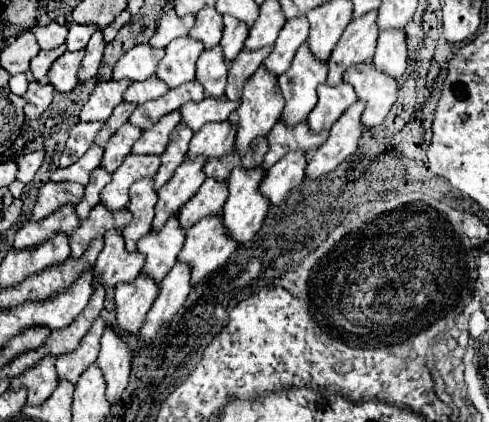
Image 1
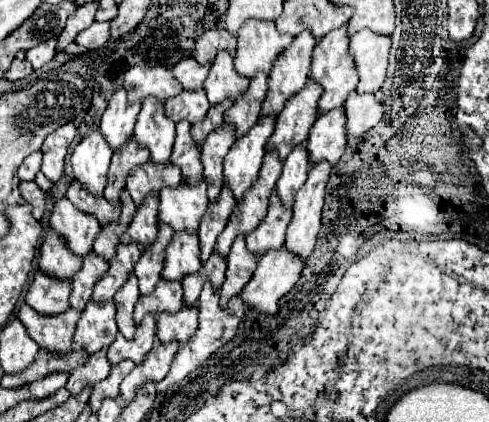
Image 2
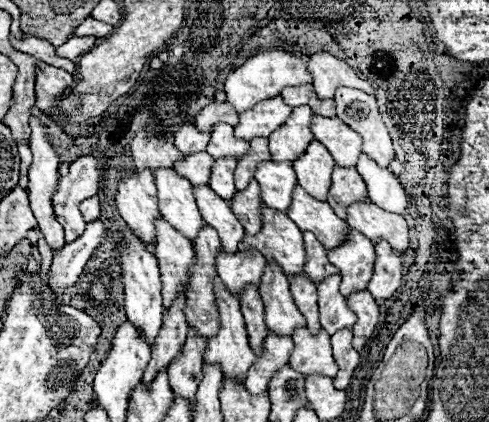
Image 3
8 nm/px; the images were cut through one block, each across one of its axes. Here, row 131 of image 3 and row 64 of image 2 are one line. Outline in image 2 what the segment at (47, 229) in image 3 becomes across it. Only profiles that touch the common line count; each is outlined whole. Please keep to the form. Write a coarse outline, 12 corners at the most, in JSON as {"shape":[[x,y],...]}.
{"shape":[[56,38],[40,42],[26,52],[34,70],[56,54]]}

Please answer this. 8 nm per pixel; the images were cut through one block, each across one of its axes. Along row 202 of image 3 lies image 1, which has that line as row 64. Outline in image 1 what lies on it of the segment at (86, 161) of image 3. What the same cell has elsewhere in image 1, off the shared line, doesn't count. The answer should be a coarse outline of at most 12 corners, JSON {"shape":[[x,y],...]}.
{"shape":[[64,52],[50,68],[48,82],[56,92],[70,92],[78,84],[84,58]]}

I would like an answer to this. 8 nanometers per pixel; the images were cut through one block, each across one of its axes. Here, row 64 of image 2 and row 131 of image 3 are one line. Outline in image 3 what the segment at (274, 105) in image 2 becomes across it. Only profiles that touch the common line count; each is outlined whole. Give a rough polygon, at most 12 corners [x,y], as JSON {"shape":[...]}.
{"shape":[[312,110],[292,116],[270,136],[274,162],[294,160],[314,140]]}

